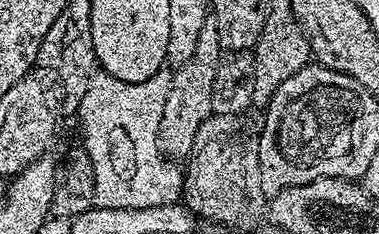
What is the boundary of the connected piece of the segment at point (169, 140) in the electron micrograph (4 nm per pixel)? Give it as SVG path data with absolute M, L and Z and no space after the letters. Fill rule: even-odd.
M212 18L206 20L199 38L195 42L195 54L187 62L176 65L169 78L169 89L163 102L163 114L157 131L157 144L169 158L188 157L195 142L195 134L207 117L213 115L211 110L211 86L215 82L215 70L223 59L223 49L219 42L219 30L215 30Z

